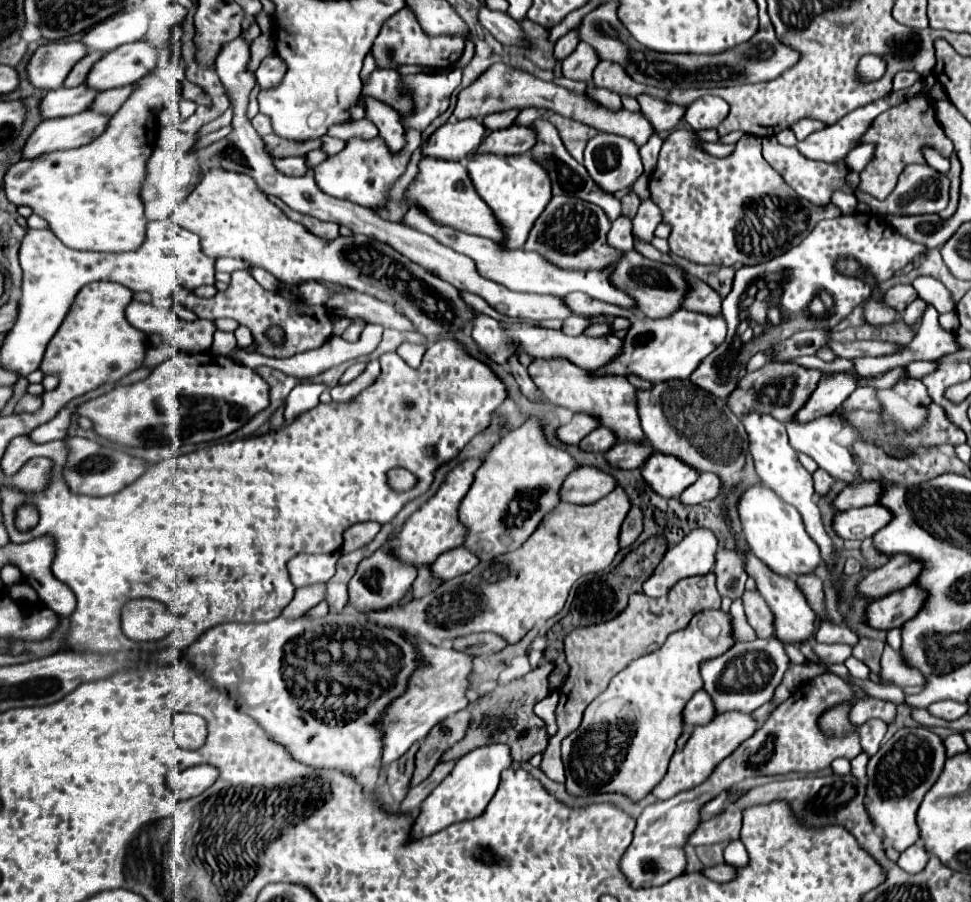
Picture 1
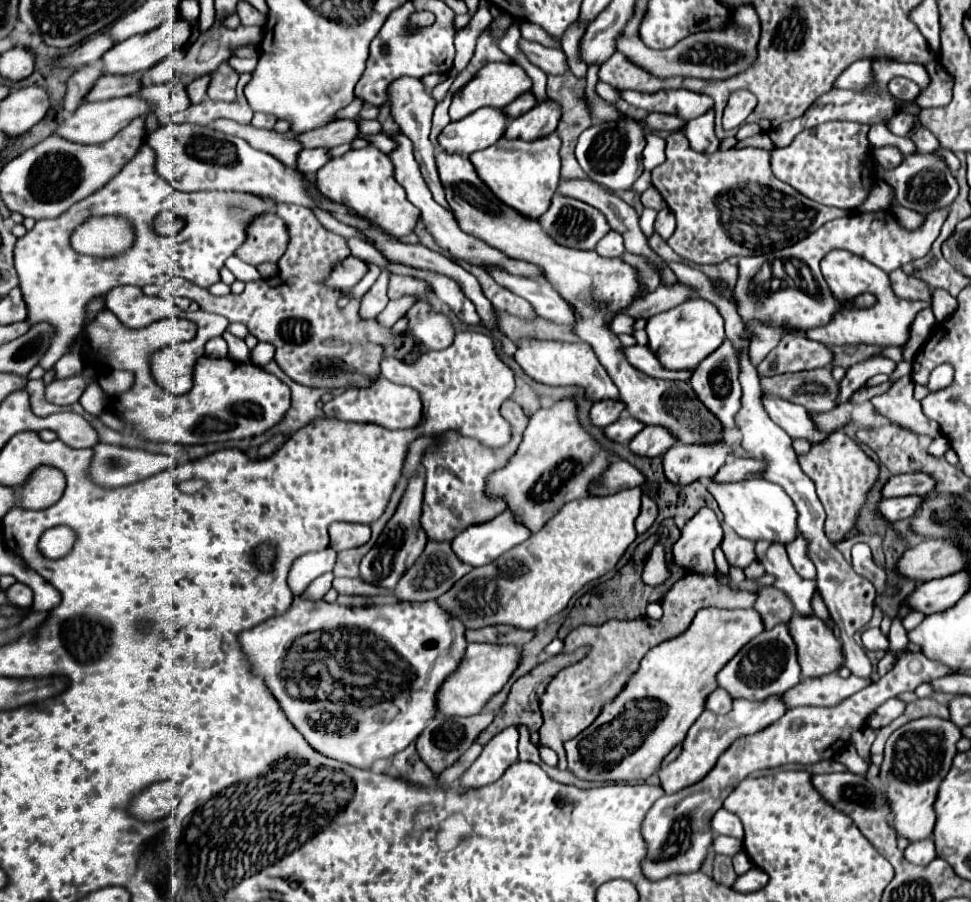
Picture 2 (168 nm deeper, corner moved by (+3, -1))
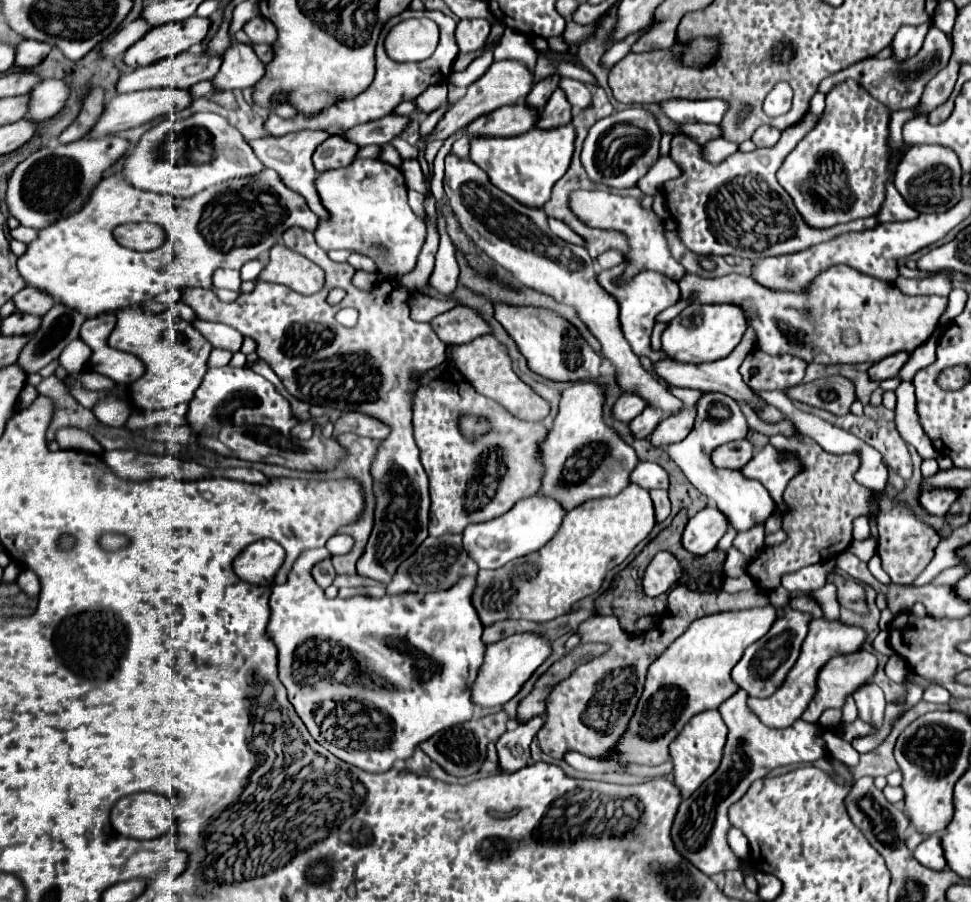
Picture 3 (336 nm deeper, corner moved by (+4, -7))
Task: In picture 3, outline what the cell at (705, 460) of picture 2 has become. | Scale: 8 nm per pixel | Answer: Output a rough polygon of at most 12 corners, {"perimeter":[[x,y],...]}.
{"perimeter":[[747,438],[713,452],[713,464],[741,470],[753,458]]}

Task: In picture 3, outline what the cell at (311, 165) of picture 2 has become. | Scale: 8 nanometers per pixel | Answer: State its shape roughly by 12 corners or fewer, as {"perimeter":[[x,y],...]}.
{"perimeter":[[345,136],[317,146],[317,172],[343,168],[355,160],[357,146]]}

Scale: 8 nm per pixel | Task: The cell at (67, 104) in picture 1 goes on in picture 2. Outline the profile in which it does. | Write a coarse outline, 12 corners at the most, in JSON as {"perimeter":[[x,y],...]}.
{"perimeter":[[100,76],[84,102],[130,96],[140,76]]}

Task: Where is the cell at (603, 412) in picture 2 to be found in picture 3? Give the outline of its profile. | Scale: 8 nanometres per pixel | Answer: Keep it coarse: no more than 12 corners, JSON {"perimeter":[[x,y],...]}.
{"perimeter":[[623,394],[613,412],[617,420],[631,422],[647,402],[637,394]]}

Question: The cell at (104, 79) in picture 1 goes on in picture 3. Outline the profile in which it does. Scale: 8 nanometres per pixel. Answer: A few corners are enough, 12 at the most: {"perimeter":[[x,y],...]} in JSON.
{"perimeter":[[209,18],[155,26],[125,52],[149,66],[207,38]]}

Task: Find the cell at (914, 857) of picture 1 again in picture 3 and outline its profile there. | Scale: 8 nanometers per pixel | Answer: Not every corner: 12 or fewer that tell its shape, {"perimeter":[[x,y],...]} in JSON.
{"perimeter":[[939,834],[917,846],[913,856],[931,870],[947,866]]}

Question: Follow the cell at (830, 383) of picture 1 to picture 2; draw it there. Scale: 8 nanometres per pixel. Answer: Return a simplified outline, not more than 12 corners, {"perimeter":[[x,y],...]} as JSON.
{"perimeter":[[882,356],[858,362],[846,370],[838,384],[838,404],[854,392],[876,374],[890,376],[896,362]]}

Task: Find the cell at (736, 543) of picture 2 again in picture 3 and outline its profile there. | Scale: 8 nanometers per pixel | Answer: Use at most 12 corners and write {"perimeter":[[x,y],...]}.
{"perimeter":[[765,524],[737,534],[733,546],[751,562],[763,550]]}

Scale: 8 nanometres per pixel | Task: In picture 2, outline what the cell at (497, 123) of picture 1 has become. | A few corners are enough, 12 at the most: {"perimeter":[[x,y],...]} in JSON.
{"perimeter":[[532,92],[518,96],[502,112],[508,118],[526,114],[536,106]]}

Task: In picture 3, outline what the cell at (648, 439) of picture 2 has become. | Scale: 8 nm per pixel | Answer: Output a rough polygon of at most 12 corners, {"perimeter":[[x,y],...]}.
{"perimeter":[[695,406],[661,420],[649,438],[655,446],[681,442],[695,422]]}

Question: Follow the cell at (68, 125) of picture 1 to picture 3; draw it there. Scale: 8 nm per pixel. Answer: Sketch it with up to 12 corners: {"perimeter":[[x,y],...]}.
{"perimeter":[[155,88],[117,94],[91,138],[117,134],[175,114],[193,102],[189,90]]}

